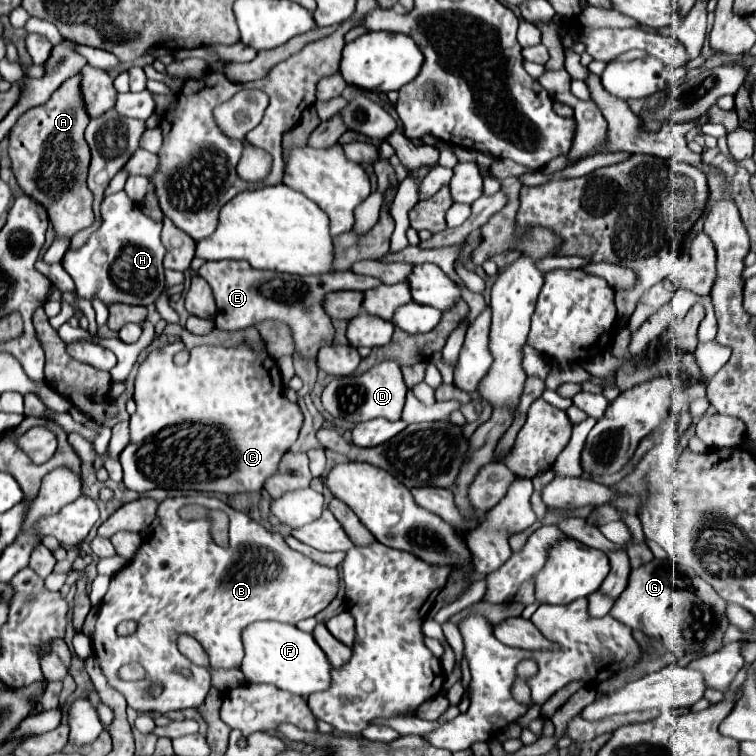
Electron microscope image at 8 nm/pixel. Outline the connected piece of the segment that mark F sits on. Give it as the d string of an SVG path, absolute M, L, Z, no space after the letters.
M257 621L243 631L245 659L241 665L243 675L251 683L269 683L293 695L307 699L311 693L327 691L331 687L331 663L311 633L295 625L277 621Z

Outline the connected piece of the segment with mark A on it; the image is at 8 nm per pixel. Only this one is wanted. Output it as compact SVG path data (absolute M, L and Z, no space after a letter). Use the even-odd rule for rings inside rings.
M75 75L75 77L67 79L51 95L51 99L47 103L23 113L17 121L17 125L13 127L13 131L9 133L9 157L11 157L11 169L15 173L15 179L29 197L39 201L47 209L47 215L49 215L57 235L71 237L79 229L85 229L93 223L93 193L87 189L87 183L85 183L87 169L91 163L91 153L89 153L89 145L83 137L89 121L91 121L91 117L85 109L85 99L83 99L83 91L81 91L81 75Z

